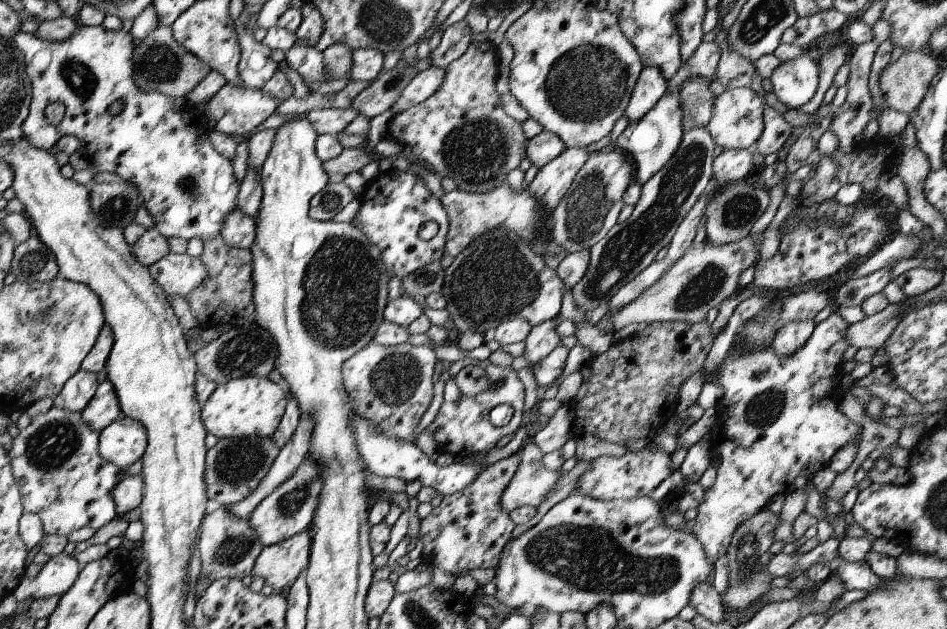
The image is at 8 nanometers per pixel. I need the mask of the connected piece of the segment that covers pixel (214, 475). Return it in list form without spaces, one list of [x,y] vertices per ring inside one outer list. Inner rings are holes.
[[[221,438],[217,440],[217,444],[207,450],[205,456],[205,488],[207,488],[207,498],[219,502],[221,506],[231,506],[239,500],[243,500],[245,496],[249,496],[259,484],[261,478],[267,474],[267,470],[271,468],[273,460],[277,458],[279,448],[275,446],[275,442],[271,438]]]

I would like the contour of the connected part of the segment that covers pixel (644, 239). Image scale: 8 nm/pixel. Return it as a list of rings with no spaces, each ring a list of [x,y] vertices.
[[[695,128],[683,134],[673,158],[641,186],[641,196],[625,222],[615,224],[603,240],[589,248],[589,266],[579,284],[573,286],[573,302],[581,312],[589,312],[611,300],[625,282],[631,282],[639,272],[655,262],[655,254],[669,246],[681,220],[695,204],[707,182],[713,178],[713,148],[715,142],[707,128]]]

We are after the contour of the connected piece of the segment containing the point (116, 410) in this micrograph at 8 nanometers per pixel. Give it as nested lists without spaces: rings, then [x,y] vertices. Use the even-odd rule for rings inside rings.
[[[109,380],[101,382],[85,406],[83,412],[79,412],[83,422],[89,424],[93,432],[103,432],[113,420],[121,418],[121,408],[119,408],[119,398],[115,394],[115,388]]]

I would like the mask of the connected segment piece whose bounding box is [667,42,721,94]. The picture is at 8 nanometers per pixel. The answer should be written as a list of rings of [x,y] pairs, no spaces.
[[[701,42],[699,48],[693,52],[693,56],[683,66],[679,66],[675,76],[667,82],[667,94],[675,92],[689,76],[703,76],[707,80],[715,80],[713,72],[719,64],[719,58],[721,58],[721,50],[717,42],[711,44]]]

